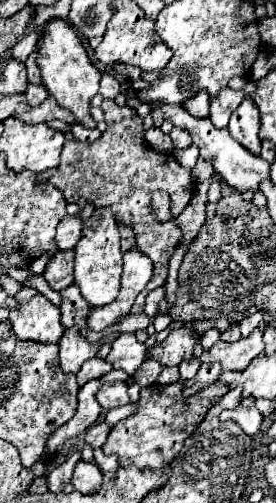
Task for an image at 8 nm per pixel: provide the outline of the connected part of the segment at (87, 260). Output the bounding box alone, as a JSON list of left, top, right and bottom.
[74,207,122,307]

